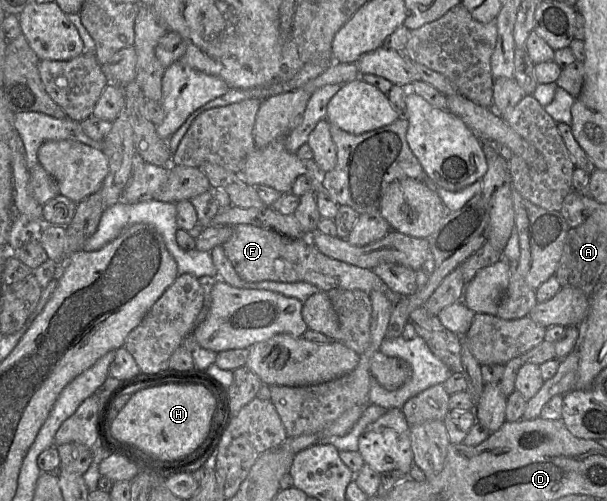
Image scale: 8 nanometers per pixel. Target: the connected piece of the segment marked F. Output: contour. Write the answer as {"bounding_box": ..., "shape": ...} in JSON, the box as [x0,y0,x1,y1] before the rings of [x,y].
{"bounding_box":[222,224,402,304],"shape":[[[239,224],[233,227],[232,235],[222,246],[237,274],[245,281],[303,281],[326,292],[331,289],[361,290],[368,294],[372,291],[379,291],[385,294],[393,304],[402,298],[394,293],[371,269],[360,268],[326,256],[317,249],[307,235],[304,235],[303,238],[290,238],[271,229]]]}

